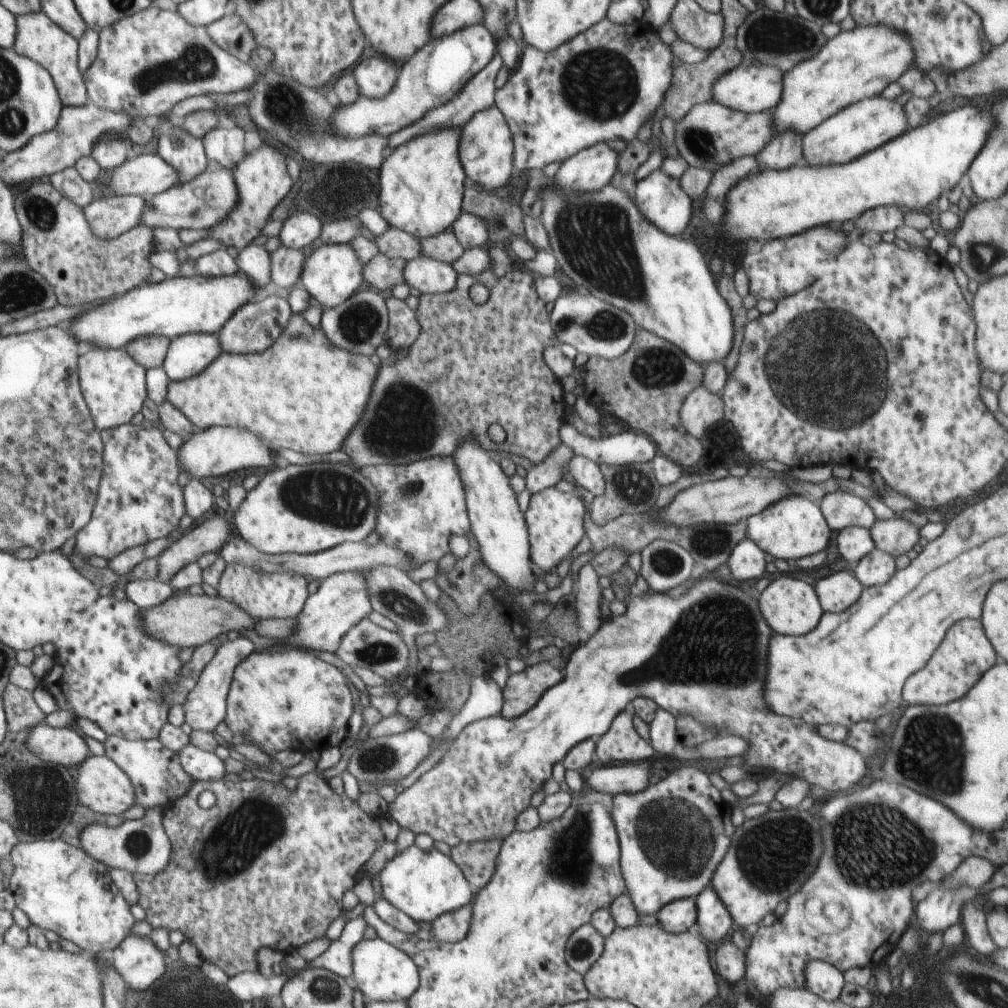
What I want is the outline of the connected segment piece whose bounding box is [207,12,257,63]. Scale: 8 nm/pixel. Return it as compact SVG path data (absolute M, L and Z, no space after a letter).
M229 12L220 20L209 24L207 33L219 47L229 51L242 62L252 63L250 53L257 45L249 27L242 23L234 12Z

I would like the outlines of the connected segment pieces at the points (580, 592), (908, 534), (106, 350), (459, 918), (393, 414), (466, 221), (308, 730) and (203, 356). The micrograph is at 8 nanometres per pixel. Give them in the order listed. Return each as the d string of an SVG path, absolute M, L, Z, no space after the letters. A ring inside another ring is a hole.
M591 562L586 563L578 572L578 581L574 588L576 602L575 611L579 626L588 634L598 630L604 618L600 613L601 588L598 586L599 576L592 568Z
M900 516L885 521L876 521L869 529L875 548L889 553L895 559L912 550L920 539L919 528Z
M94 347L79 356L77 367L82 396L99 431L129 423L142 410L147 398L147 371L128 354L125 347Z
M472 902L462 908L441 914L433 923L434 940L438 943L455 943L462 940L470 930L473 917Z
M512 268L502 278L497 278L490 269L486 269L475 275L469 275L468 273L458 275L456 284L450 292L420 295L419 306L415 312L420 328L416 342L413 342L404 358L397 358L395 362L391 363L382 362L379 366L377 377L372 385L361 419L347 434L340 450L348 454L351 462L360 469L370 465L405 465L430 457L452 457L459 445L467 439L475 439L487 451L502 450L516 454L516 456L524 456L524 458L531 460L534 465L544 460L544 457L552 452L553 448L562 443L558 430L564 424L566 402L561 381L543 359L544 347L556 345L559 342L550 324L550 313L546 310L545 302L539 297L535 283L536 280L532 276L528 276L520 269ZM476 283L483 284L491 291L485 304L474 303L470 295L468 295L468 290ZM492 424L502 426L504 432L506 432L504 442L497 443L490 439L488 428Z
M464 213L451 224L458 242L467 250L491 244L487 222L474 213Z
M264 649L262 652L254 651L248 658L245 658L235 670L233 674L233 681L229 688L227 696L227 711L225 714L226 726L233 732L233 734L244 734L250 742L260 748L269 757L274 756L276 751L296 749L302 751L304 754L311 750L324 751L330 747L340 747L342 742L348 736L348 720L352 716L354 703L352 702L352 694L350 693L350 682L348 678L336 666L325 662L310 652L303 652L300 649Z
M216 334L182 335L171 339L162 367L170 381L189 379L200 374L222 353Z

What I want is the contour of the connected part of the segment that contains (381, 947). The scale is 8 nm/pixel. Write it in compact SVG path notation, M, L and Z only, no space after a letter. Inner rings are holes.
M380 937L362 939L352 950L353 976L351 984L364 996L375 1002L406 1001L416 992L420 984L419 970L410 958L398 947L384 942Z

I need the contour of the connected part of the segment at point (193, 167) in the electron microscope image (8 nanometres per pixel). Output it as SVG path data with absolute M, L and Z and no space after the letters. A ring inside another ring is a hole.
M168 122L160 134L157 154L179 172L179 186L206 170L208 160L203 141L188 134L180 122Z

